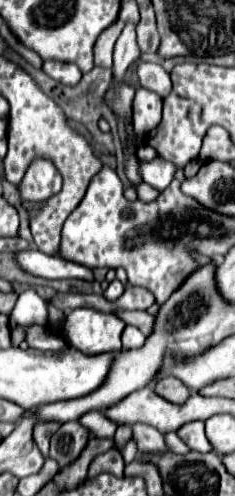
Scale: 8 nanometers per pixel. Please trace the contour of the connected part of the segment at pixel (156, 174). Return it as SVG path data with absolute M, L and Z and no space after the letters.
M160 157L158 160L151 162L143 162L141 164L141 176L143 182L151 184L157 190L165 190L169 186L169 182L173 180L173 174L177 171L177 167Z

